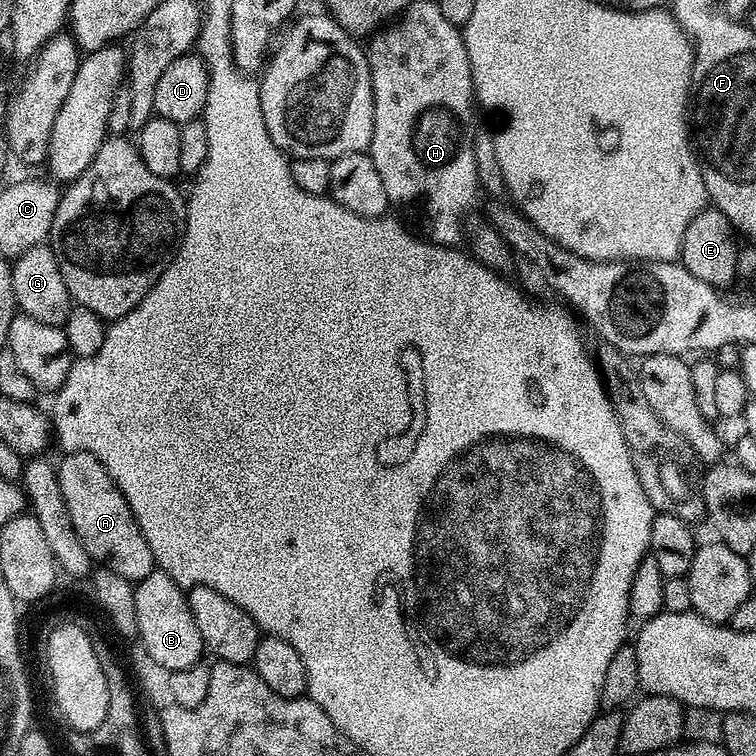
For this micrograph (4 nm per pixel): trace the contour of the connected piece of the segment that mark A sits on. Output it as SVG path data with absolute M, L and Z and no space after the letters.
M69 452L63 458L65 460L62 462L59 461L56 470L58 474L58 486L62 486L62 499L66 501L66 510L70 510L70 522L74 522L74 530L78 534L78 538L82 538L82 546L86 546L86 550L92 555L92 559L97 565L114 570L114 574L122 574L122 578L133 582L138 582L142 578L146 578L146 574L150 574L156 568L156 560L150 554L150 546L146 546L146 538L142 538L142 530L138 526L138 522L134 518L134 514L130 510L126 498L122 494L122 490L118 490L114 478L110 478L106 466L102 466L102 462L98 462L98 458L94 458L94 454L90 454L89 452Z

